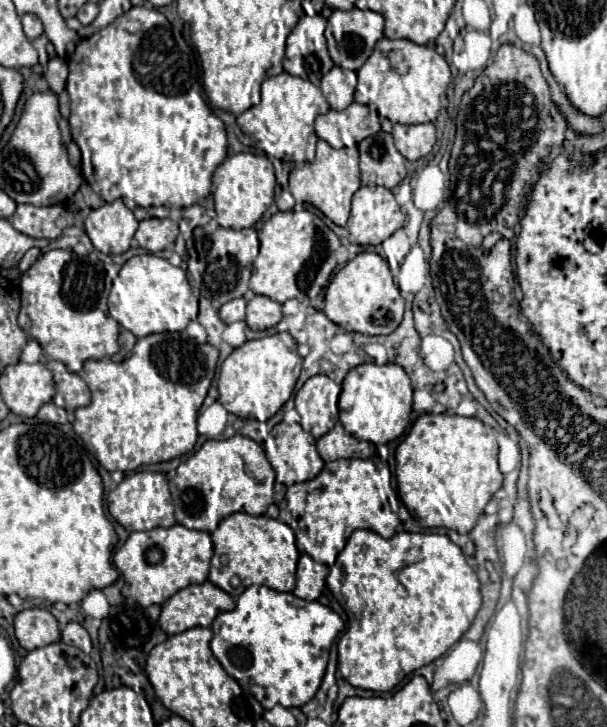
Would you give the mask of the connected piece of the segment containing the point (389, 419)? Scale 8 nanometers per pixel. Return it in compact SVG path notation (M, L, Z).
M367 362L351 368L343 380L343 390L339 396L339 420L351 436L373 444L387 444L397 440L411 424L411 396L413 386L401 366L379 366L375 362Z

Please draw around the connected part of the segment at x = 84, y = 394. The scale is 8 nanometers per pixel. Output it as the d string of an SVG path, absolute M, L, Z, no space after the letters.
M51 360L47 362L47 368L53 372L53 380L55 380L56 394L53 398L53 403L73 412L81 406L89 406L91 404L91 392L87 388L87 384L73 372L69 372L65 368L63 362Z

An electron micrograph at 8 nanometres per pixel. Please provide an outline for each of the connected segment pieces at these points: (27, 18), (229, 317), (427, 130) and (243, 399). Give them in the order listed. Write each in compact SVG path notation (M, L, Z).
M25 14L23 16L23 30L25 30L29 40L35 40L43 34L43 24L35 14Z
M235 298L235 300L231 300L231 302L227 302L227 304L223 304L219 308L219 316L221 316L221 320L225 324L233 324L233 322L245 320L245 306L247 306L245 298Z
M395 124L391 136L395 140L395 148L407 160L419 160L427 156L437 142L433 124L411 124L411 126Z
M287 332L247 340L243 346L235 348L221 366L217 380L219 402L227 412L239 418L267 422L291 398L295 382L301 374L301 364L303 358L297 354L297 342Z

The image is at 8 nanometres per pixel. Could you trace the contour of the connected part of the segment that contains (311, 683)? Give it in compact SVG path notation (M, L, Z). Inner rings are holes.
M249 586L239 596L235 610L221 612L211 630L211 650L225 672L269 710L275 704L303 706L315 696L331 644L343 630L343 620L319 602L307 602L291 592L277 592L267 586Z

